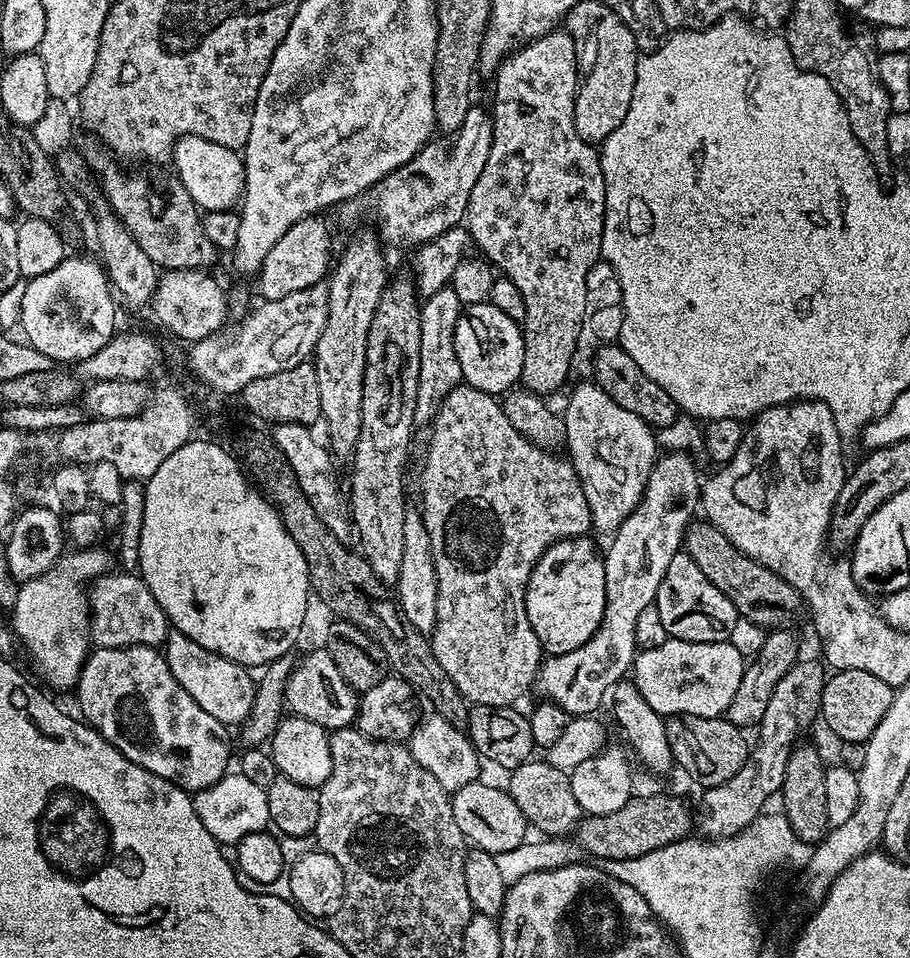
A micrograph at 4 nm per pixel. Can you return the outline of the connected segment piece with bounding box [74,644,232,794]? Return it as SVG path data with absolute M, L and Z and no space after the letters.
M131 644L128 648L96 648L89 651L74 695L80 703L79 715L126 759L142 765L150 770L150 774L166 778L189 794L206 790L223 776L229 775L228 759L232 752L226 745L214 741L214 738L226 737L229 729L220 724L218 718L210 718L210 714L206 714L206 710L202 710L202 706L198 706L198 702L182 690L182 686L178 686L178 678L170 674L170 666L157 649Z

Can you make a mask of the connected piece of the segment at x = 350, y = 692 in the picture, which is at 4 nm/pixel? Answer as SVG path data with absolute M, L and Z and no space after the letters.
M320 646L317 652L312 652L304 661L293 667L284 703L287 711L293 716L301 716L326 730L349 727L355 721L358 711L358 693L351 684L345 680L342 670L330 658L327 647Z

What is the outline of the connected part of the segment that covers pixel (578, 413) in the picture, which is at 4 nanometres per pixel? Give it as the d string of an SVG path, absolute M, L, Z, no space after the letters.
M594 382L580 384L569 394L562 415L566 456L582 482L592 528L615 533L644 496L646 482L658 459L657 433L652 425L642 422L638 414L630 414L630 410L618 406L618 402Z

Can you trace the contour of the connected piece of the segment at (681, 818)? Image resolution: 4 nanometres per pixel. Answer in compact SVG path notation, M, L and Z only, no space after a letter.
M640 796L628 800L622 810L614 810L614 814L602 814L601 816L585 815L574 829L574 843L581 853L588 858L598 856L611 862L614 860L629 860L642 854L650 854L650 850L658 850L667 844L673 844L685 839L690 830L694 828L694 812L691 812L676 796Z

